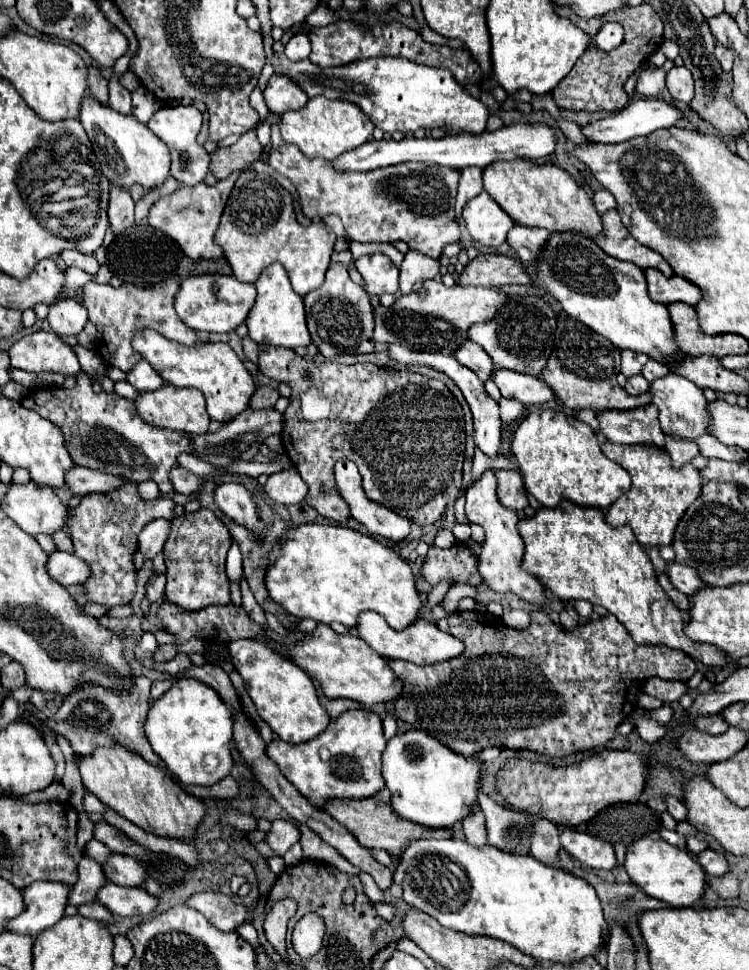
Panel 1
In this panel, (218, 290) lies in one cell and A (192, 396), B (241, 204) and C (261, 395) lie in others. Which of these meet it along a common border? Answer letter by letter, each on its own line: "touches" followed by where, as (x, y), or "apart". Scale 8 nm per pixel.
A: apart
B: touches (241, 280)
C: apart

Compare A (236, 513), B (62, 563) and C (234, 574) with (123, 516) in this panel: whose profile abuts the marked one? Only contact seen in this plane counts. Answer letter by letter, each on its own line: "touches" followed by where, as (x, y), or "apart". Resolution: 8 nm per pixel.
A: apart
B: touches (86, 564)
C: apart

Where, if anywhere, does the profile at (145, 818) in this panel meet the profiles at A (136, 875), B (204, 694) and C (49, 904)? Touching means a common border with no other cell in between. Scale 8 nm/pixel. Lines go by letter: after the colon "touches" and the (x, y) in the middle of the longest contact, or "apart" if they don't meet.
A: apart
B: touches (172, 775)
C: apart

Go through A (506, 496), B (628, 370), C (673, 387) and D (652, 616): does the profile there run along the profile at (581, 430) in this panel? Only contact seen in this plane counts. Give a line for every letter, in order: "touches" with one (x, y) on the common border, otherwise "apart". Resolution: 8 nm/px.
A: touches (523, 482)
B: apart
C: apart
D: touches (575, 503)

